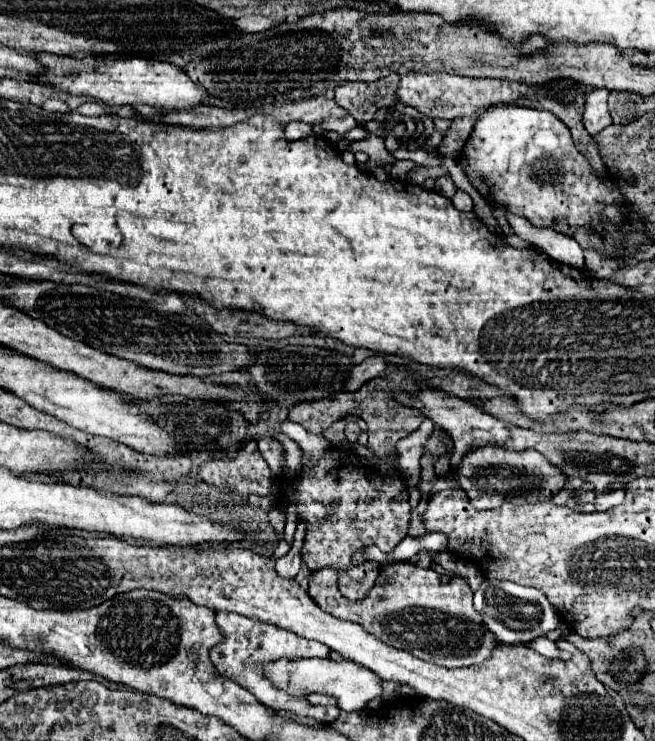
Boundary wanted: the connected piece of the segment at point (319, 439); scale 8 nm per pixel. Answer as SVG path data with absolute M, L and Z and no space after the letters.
M281 422L281 432L287 434L291 440L295 440L301 450L309 458L309 460L317 460L317 456L321 456L325 452L325 448L329 448L329 442L323 436L315 436L309 434L303 426L293 424L293 422Z

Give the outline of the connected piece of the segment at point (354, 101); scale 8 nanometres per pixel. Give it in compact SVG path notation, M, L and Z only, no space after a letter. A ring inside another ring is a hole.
M391 72L389 78L379 78L375 82L345 82L335 88L335 100L341 108L349 110L349 114L365 124L373 120L377 108L395 104L395 88L399 74Z

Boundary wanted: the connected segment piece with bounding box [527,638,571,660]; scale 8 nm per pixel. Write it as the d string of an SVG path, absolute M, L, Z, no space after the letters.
M537 638L537 640L529 642L527 646L529 646L531 650L535 650L535 652L539 652L541 656L547 656L547 658L561 658L561 660L569 660L569 658L571 658L569 652L559 650L559 648L555 646L555 642L551 642L549 638Z

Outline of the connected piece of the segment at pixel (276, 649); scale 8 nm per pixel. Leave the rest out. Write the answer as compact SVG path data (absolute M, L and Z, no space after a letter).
M217 612L215 622L221 630L223 640L217 642L211 648L211 662L221 676L237 682L241 688L249 690L261 704L265 704L273 710L289 712L289 714L295 714L295 716L309 716L309 718L315 718L321 724L331 724L337 718L337 710L333 706L311 704L307 700L307 696L293 698L291 694L273 686L269 682L269 678L263 674L263 670L269 662L277 662L281 658L287 658L287 660L301 660L301 658L311 658L311 656L325 658L325 656L329 656L329 648L325 644L315 642L315 640L305 640L305 638L301 638L301 636L297 636L297 634L285 630L285 628L277 628L273 624L265 624L265 622L245 618L245 616L239 616L239 614Z

